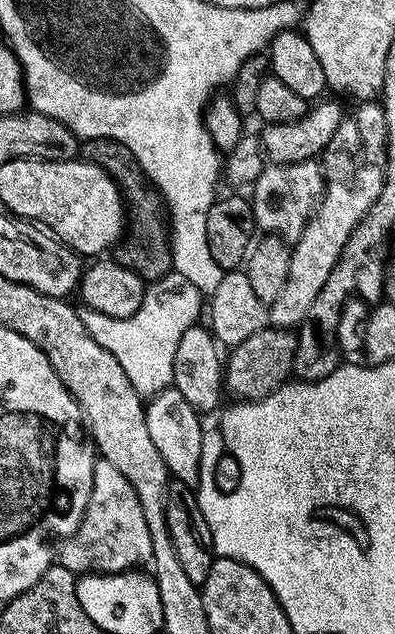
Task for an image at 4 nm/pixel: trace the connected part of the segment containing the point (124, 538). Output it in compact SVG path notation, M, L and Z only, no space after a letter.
M102 459L96 460L95 470L93 471L93 491L89 495L89 503L87 509L83 513L83 518L79 521L79 525L70 534L71 538L64 543L63 546L58 546L57 561L58 564L64 565L67 570L76 575L106 575L108 573L125 573L134 570L136 567L143 567L143 564L148 564L151 561L151 552L153 551L153 539L149 539L149 527L145 523L145 514L141 511L141 503L137 503L137 491L133 491L133 487L129 483L129 479L125 479L125 475L121 475L121 471L117 471L117 467L113 467L113 463Z

